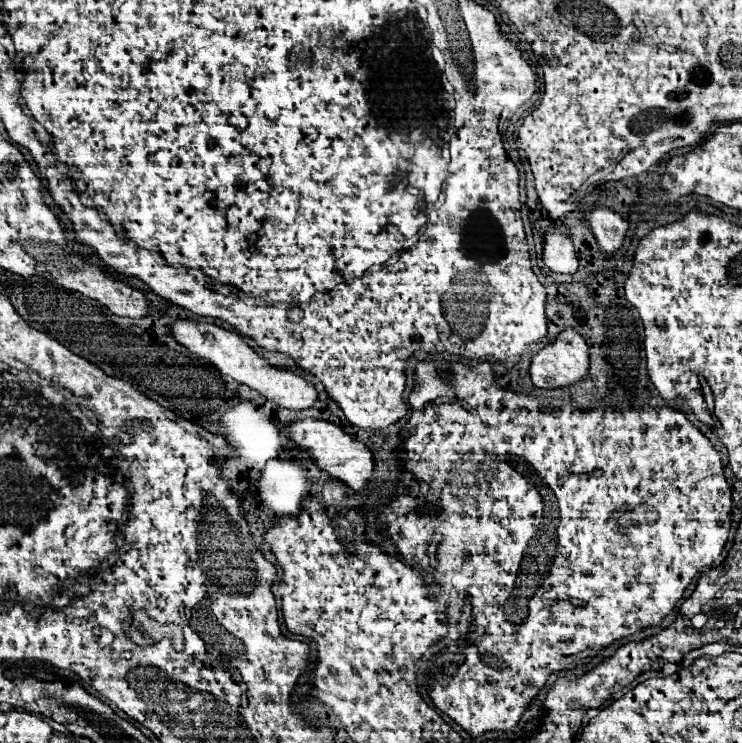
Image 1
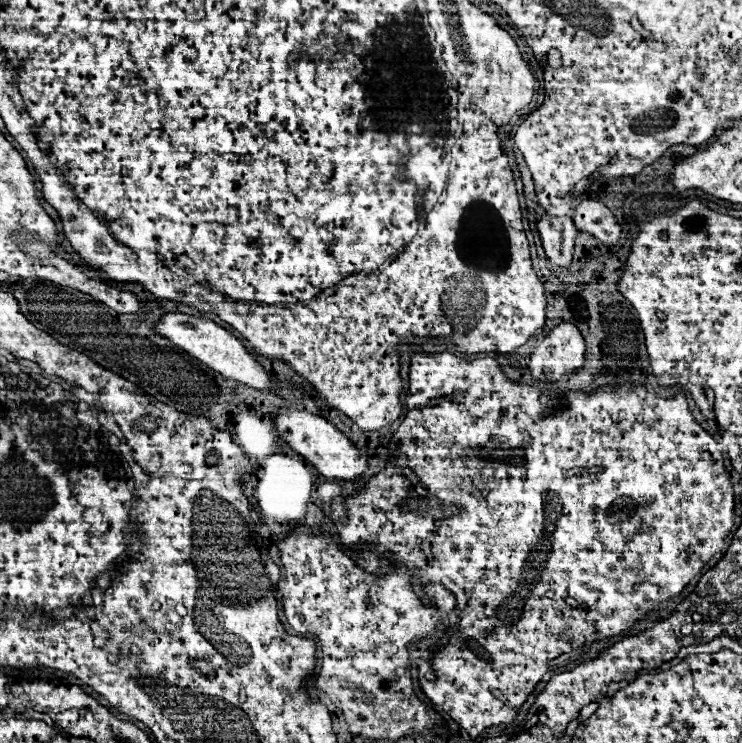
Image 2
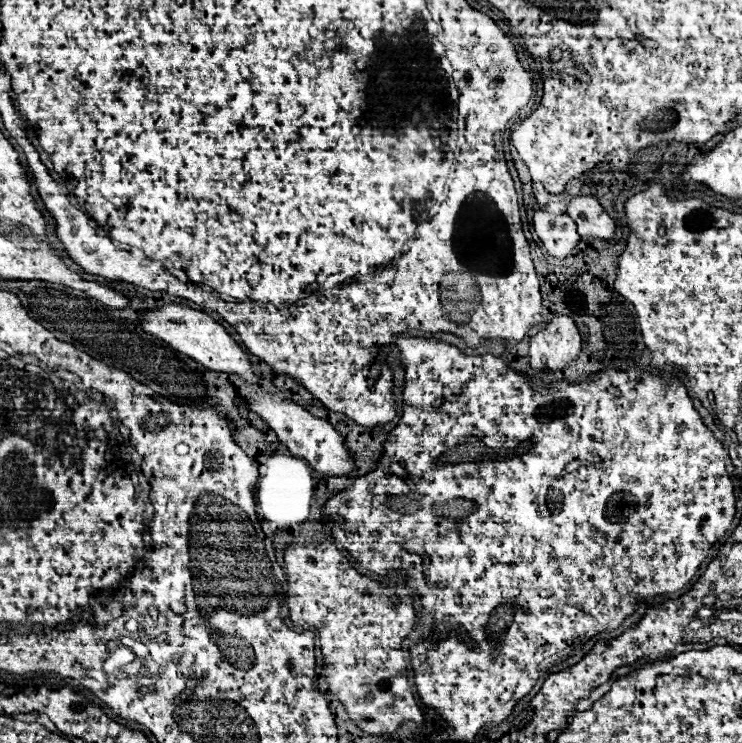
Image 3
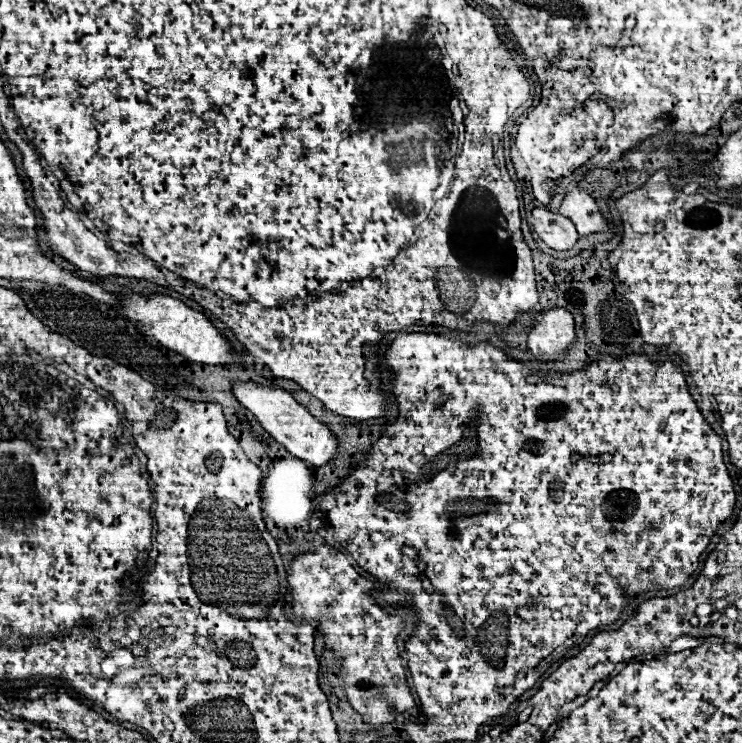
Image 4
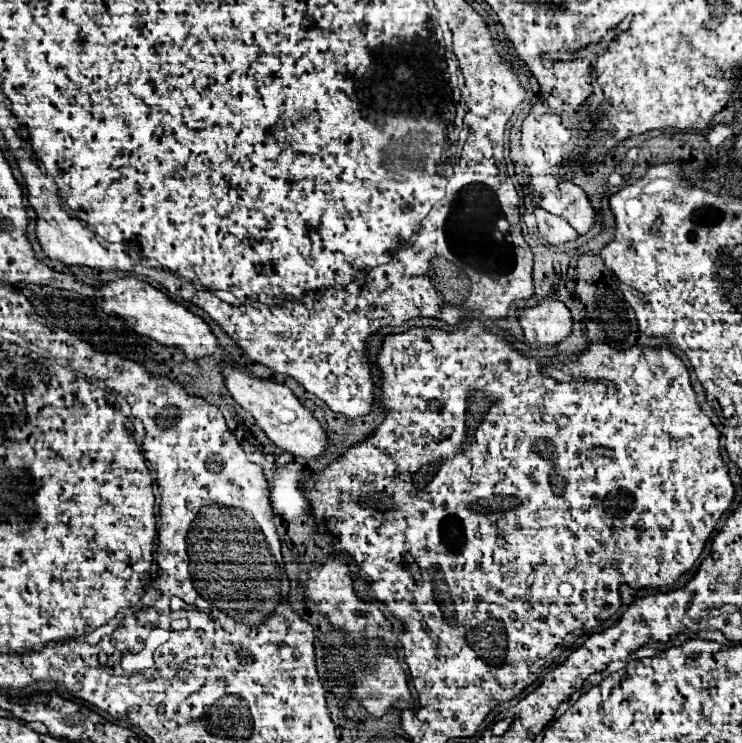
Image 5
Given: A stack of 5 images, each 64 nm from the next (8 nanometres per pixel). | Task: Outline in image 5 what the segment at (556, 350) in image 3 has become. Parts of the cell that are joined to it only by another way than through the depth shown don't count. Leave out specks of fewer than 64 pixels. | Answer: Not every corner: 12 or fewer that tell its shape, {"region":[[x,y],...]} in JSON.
{"region":[[544,298],[520,308],[518,322],[534,348],[564,342],[572,316]]}

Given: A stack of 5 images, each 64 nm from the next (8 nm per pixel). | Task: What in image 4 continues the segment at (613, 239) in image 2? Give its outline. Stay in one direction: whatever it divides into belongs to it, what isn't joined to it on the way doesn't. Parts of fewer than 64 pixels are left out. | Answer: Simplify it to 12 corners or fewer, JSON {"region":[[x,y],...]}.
{"region":[[566,190],[556,214],[570,216],[580,236],[610,232],[592,196]]}

